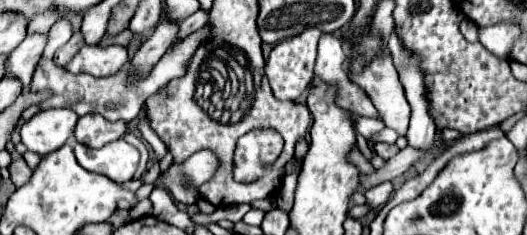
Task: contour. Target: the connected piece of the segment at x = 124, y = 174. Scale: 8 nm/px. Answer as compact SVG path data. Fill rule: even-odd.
M123 138L109 142L99 150L75 144L75 156L85 170L105 174L119 184L131 180L139 164L137 148L127 144Z

